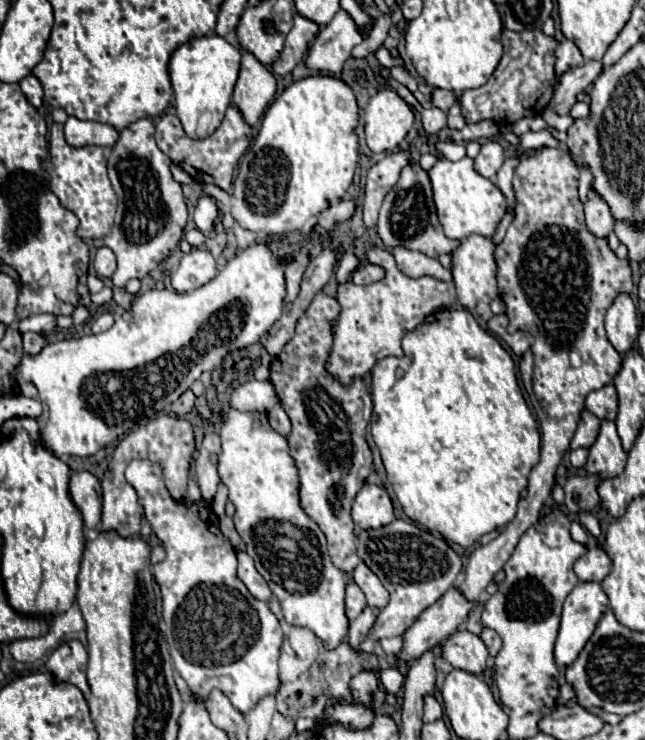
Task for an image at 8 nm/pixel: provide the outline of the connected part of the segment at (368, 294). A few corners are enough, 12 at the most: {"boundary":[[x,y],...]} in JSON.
{"boundary":[[386,276],[338,286],[326,370],[344,386],[400,356],[406,332],[456,306],[454,282]]}

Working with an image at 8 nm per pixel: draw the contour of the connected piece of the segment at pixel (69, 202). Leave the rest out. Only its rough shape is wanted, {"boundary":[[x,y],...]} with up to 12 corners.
{"boundary":[[50,128],[50,188],[82,238],[110,234],[116,192],[100,146]]}

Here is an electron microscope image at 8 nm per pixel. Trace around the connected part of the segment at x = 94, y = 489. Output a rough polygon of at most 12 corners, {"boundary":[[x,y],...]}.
{"boundary":[[74,472],[70,496],[84,526],[98,528],[102,514],[100,480]]}

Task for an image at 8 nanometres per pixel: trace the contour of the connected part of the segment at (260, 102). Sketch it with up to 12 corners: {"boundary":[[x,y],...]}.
{"boundary":[[252,54],[242,68],[232,104],[250,128],[276,94],[276,78]]}

